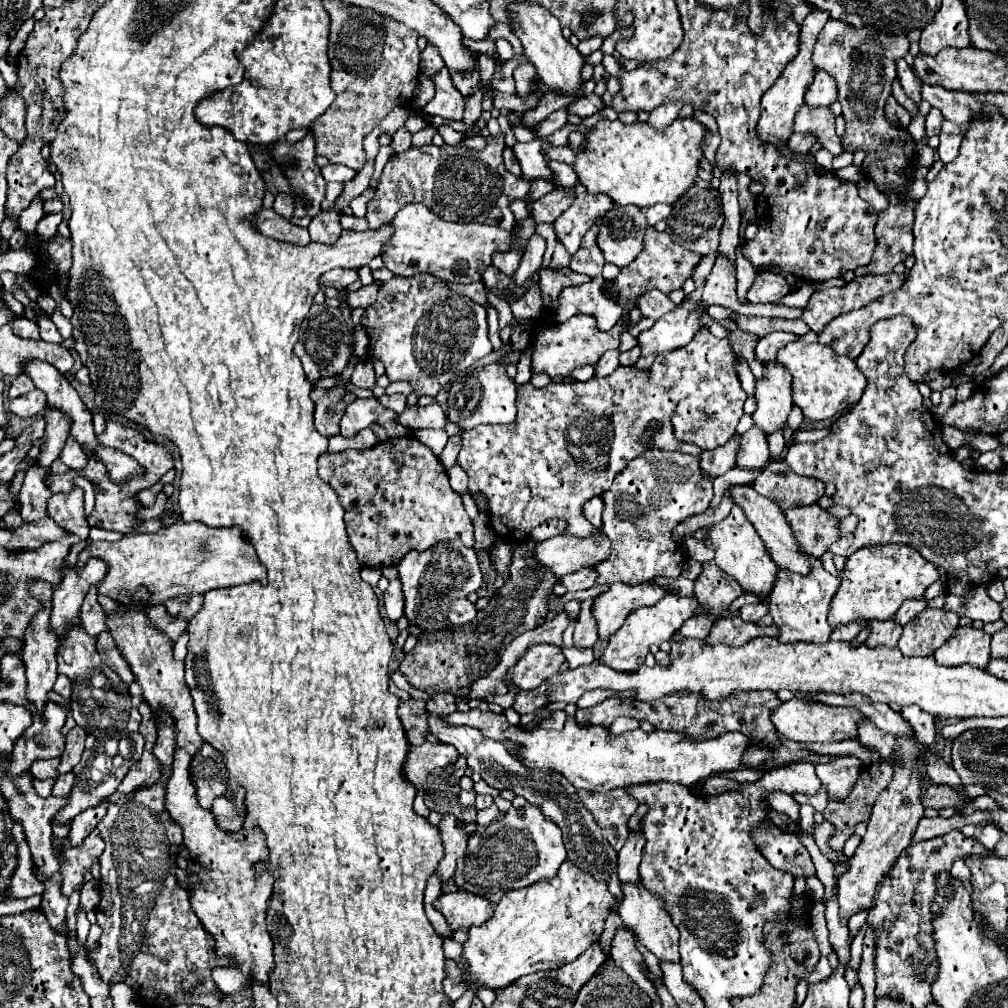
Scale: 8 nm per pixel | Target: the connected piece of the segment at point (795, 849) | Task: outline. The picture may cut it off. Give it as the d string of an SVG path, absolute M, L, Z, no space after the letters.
M762 825L754 829L754 841L772 867L804 879L816 875L810 853L794 833L778 831L774 825Z

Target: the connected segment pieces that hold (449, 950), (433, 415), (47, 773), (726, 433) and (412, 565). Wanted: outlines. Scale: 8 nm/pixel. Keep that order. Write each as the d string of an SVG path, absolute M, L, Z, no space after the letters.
M444 937L444 953L446 953L446 957L454 959L458 963L458 967L464 967L464 961L460 957L460 951L462 951L462 945L460 943L456 943L452 937Z
M432 403L432 405L426 405L426 407L420 407L420 405L406 407L404 413L398 415L398 421L404 427L410 427L412 431L424 429L424 427L444 429L446 423L448 423L448 417L444 415L444 409L438 403Z
M54 757L54 759L46 759L46 761L34 761L32 767L30 767L30 773L36 777L36 779L56 779L60 773L58 773L58 765L60 765L60 757Z
M702 327L686 347L656 357L650 377L656 383L670 383L680 389L680 403L672 417L678 441L696 443L702 449L716 449L736 433L746 393L740 387L734 363L736 353L730 341L714 337L708 327Z
M458 539L444 541L434 547L430 547L424 553L410 551L400 563L398 563L400 583L404 591L404 615L412 625L418 625L422 633L440 631L448 627L448 605L452 605L452 599L468 597L472 591L478 591L482 585L482 573L478 567L476 551L462 545Z

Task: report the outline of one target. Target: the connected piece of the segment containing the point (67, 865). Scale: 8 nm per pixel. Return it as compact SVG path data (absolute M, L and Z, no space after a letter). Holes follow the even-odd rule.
M96 829L78 847L72 847L72 843L68 843L68 837L64 837L62 841L62 849L54 847L54 855L62 867L62 893L66 897L82 887L84 869L90 869L94 863L98 863L102 851L104 841L100 839L100 833ZM60 851L70 851L70 855Z

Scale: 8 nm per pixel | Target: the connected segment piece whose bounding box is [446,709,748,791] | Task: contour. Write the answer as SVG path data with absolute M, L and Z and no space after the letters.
M472 709L468 713L456 711L446 721L452 725L476 727L486 737L502 741L508 749L520 743L524 747L520 751L520 757L526 767L554 769L562 773L576 789L590 789L590 791L610 791L614 787L626 787L630 783L642 785L656 781L694 785L716 771L742 769L740 755L744 753L748 743L748 739L742 733L724 733L716 739L692 741L680 733L670 731L644 733L642 729L624 733L614 741L610 741L606 727L580 727L572 717L568 717L562 731L548 731L542 727L522 731L522 727L508 725L504 715L496 715L492 711L482 713L480 709Z

